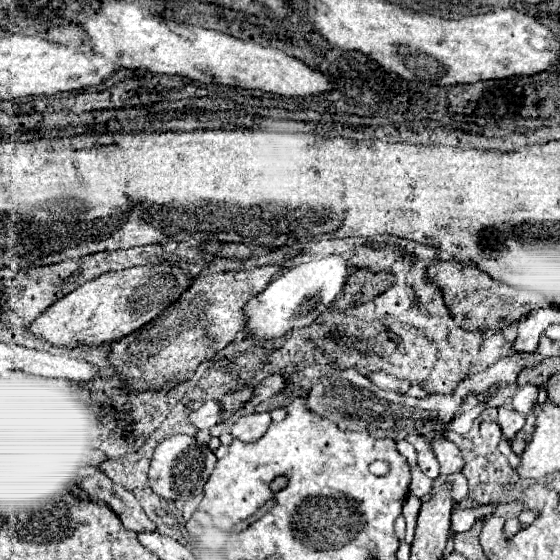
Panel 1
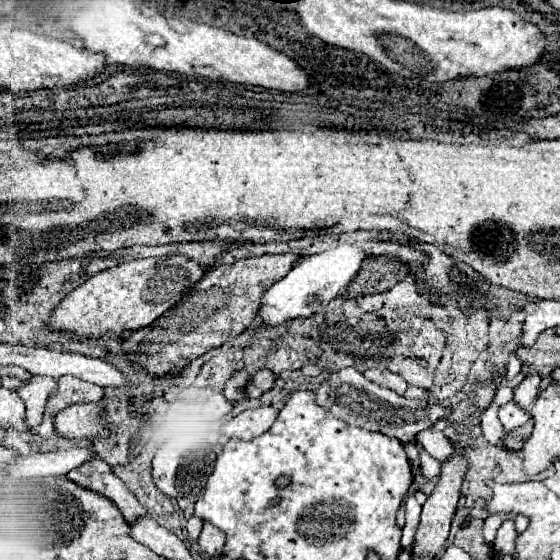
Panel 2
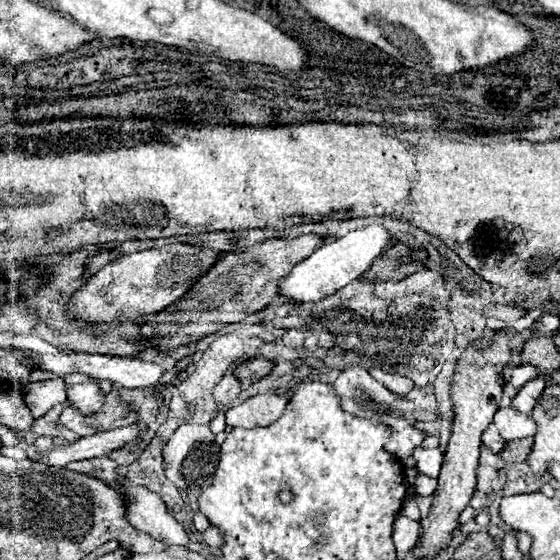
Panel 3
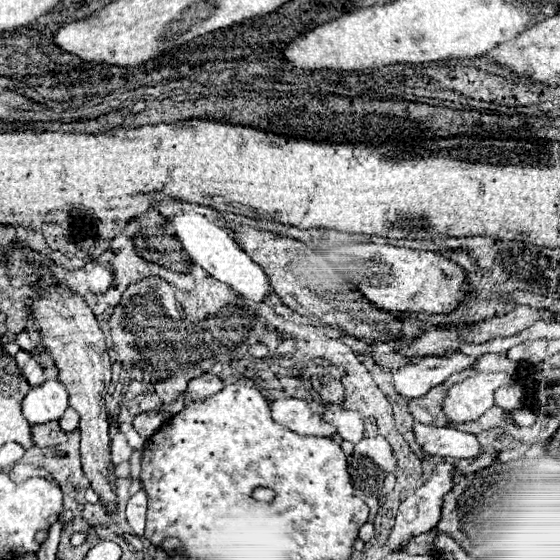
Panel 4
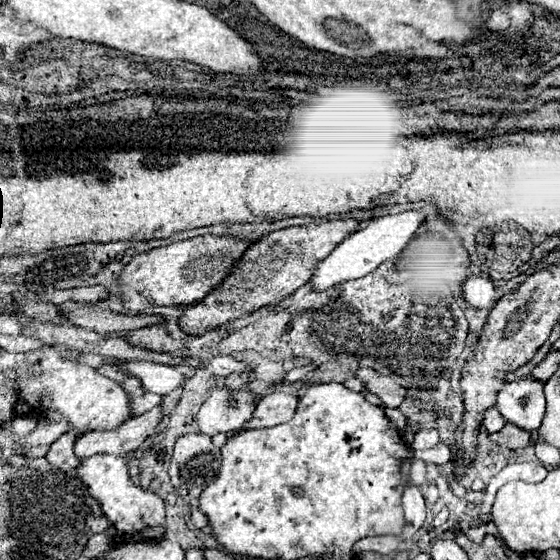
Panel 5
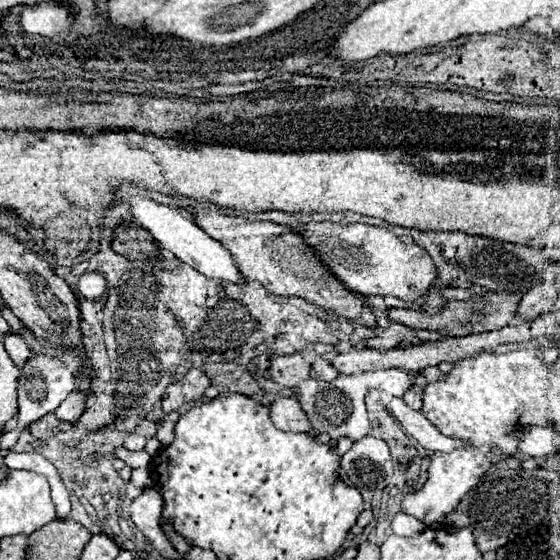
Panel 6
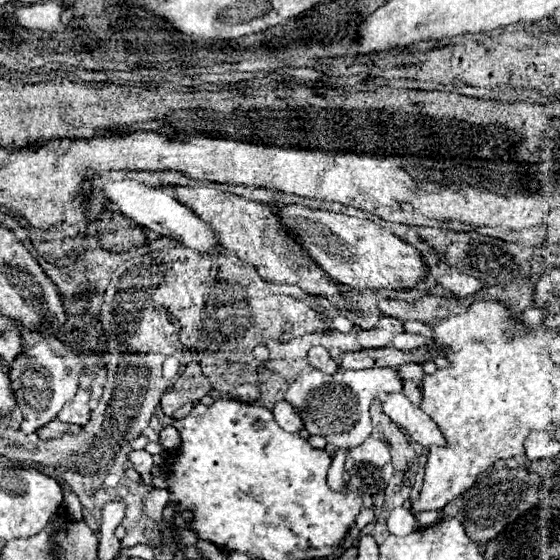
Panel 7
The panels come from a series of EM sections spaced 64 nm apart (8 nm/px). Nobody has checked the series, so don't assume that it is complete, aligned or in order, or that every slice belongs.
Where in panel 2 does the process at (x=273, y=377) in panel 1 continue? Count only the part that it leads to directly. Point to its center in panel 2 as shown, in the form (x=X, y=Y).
(x=263, y=380)

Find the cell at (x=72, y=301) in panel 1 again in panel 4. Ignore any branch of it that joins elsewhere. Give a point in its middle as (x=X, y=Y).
(x=400, y=280)

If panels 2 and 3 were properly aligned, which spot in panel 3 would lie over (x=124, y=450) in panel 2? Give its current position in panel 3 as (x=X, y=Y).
(x=128, y=443)

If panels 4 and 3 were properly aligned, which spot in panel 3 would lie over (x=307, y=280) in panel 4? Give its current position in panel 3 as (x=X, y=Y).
(x=256, y=271)

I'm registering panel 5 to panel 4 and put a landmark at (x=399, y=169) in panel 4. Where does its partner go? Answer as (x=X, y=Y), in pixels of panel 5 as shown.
(x=165, y=172)

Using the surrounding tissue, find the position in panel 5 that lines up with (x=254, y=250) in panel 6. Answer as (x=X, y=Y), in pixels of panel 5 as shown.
(x=313, y=246)

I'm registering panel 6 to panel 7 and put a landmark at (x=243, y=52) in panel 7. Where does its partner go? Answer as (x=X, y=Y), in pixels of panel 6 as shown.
(x=248, y=53)

